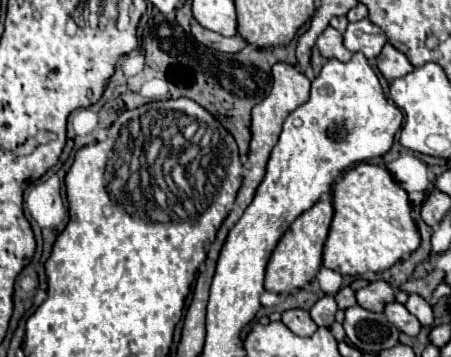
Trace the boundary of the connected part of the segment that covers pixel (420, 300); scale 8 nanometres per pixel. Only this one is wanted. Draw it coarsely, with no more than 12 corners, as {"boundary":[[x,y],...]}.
{"boundary":[[412,293],[406,309],[424,327],[434,321],[432,309],[424,297]]}

